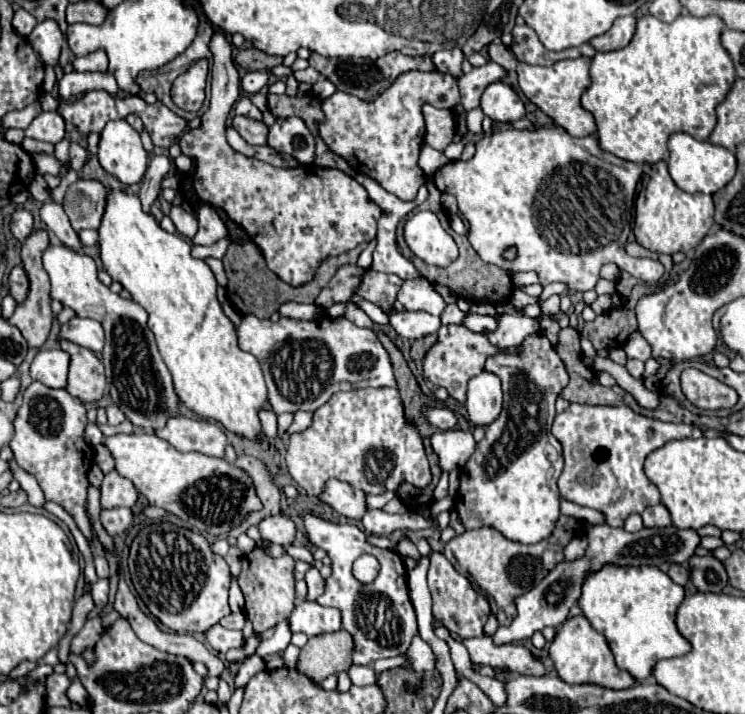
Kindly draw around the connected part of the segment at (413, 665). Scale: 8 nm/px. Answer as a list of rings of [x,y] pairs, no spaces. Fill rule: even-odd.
[[[417,634],[409,646],[409,650],[405,652],[405,658],[407,658],[407,668],[417,672],[417,674],[423,674],[423,672],[433,672],[435,670],[435,656],[433,656],[433,650],[431,646],[421,640],[421,636]]]

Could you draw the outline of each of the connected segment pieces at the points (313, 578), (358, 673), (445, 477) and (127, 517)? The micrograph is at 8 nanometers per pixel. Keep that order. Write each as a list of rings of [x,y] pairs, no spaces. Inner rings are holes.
[[[311,564],[311,568],[307,570],[305,580],[307,580],[307,586],[309,586],[307,600],[315,600],[317,596],[323,594],[323,590],[325,590],[325,580],[319,576],[319,570],[317,570],[313,564]]]
[[[351,666],[349,668],[349,678],[355,686],[367,686],[367,684],[375,684],[377,674],[373,672],[371,666]]]
[[[442,472],[440,480],[434,490],[434,501],[437,502],[448,495],[449,487],[449,474],[447,472]]]
[[[113,508],[101,510],[101,522],[111,536],[125,534],[133,524],[133,512],[129,508]]]

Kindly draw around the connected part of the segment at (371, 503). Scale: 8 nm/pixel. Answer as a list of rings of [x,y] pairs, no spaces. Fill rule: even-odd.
[[[385,492],[385,494],[379,494],[379,496],[367,496],[367,508],[373,510],[373,508],[383,508],[391,498],[395,498],[397,494],[395,492]]]

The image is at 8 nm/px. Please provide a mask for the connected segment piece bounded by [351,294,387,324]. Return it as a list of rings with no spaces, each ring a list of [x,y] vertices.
[[[353,294],[351,302],[355,302],[361,310],[365,310],[365,314],[367,314],[375,324],[387,324],[387,314],[385,314],[379,306],[373,306],[371,302],[365,302],[363,298],[357,298],[357,294]]]

